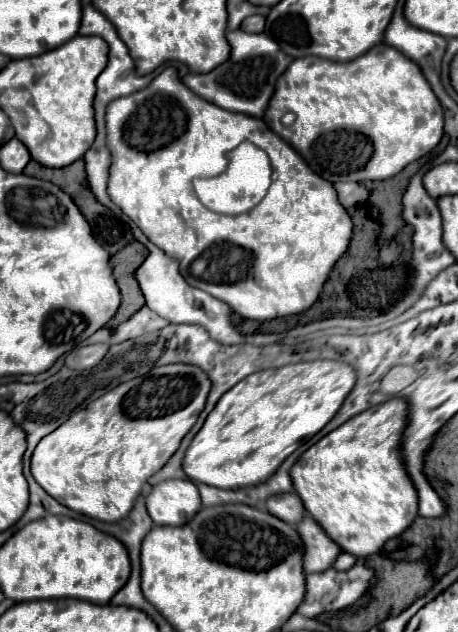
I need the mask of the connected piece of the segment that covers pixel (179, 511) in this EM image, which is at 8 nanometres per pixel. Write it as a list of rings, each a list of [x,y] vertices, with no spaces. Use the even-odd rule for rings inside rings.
[[[187,478],[159,482],[145,500],[151,520],[159,526],[187,524],[201,508],[197,484]]]

